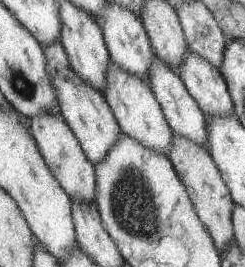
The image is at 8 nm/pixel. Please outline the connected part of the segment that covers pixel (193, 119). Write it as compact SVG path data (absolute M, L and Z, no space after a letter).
M155 57L153 65L150 66L149 84L157 95L158 102L161 102L162 110L165 111L166 118L170 123L170 130L176 136L188 138L190 142L196 142L198 146L207 148L206 121L201 107L194 102L193 97L185 88L185 83L175 70L160 58Z

